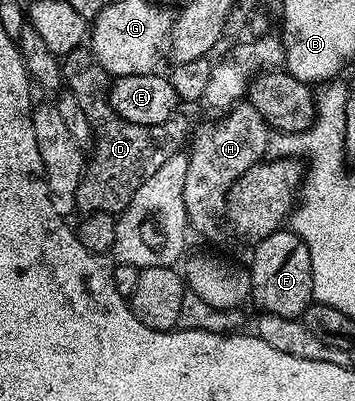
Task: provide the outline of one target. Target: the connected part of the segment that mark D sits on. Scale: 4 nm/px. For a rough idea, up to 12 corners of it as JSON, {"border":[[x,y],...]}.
{"border":[[90,48],[62,58],[95,136],[77,187],[83,215],[118,215],[188,144],[179,115],[121,119]]}

